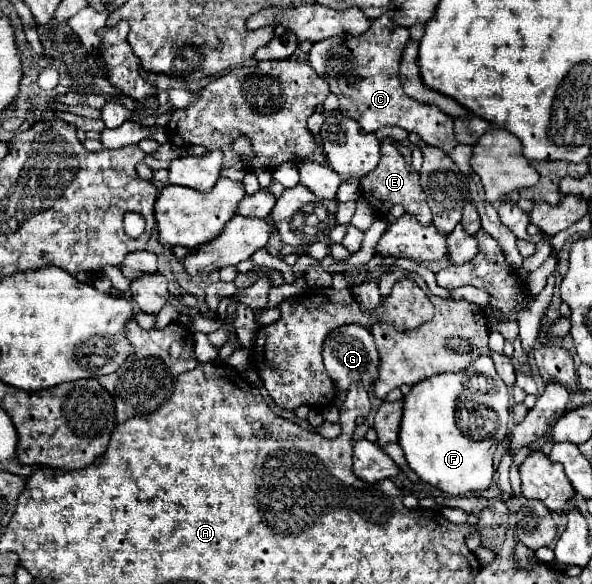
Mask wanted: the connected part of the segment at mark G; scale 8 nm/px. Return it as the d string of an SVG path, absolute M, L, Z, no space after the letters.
M344 324L340 328L334 328L334 332L330 332L324 340L322 358L338 390L348 390L348 386L358 380L362 380L364 388L370 388L374 378L378 376L378 352L374 346L374 338L368 328L358 324Z

